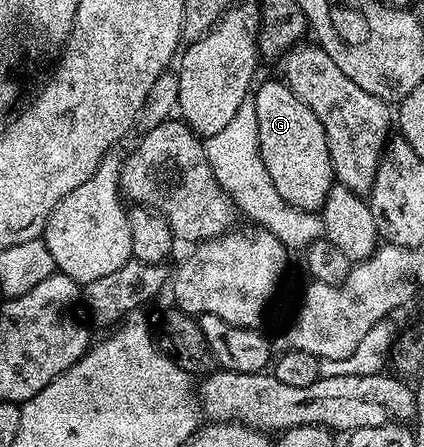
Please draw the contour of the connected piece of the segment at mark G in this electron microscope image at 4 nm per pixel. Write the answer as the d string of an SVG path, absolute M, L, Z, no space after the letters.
M277 80L266 81L254 92L262 162L266 166L266 174L270 174L270 182L274 182L278 194L282 194L286 202L314 212L324 207L326 194L334 183L326 130L322 130L318 114L314 114L306 102L299 100L287 83Z

